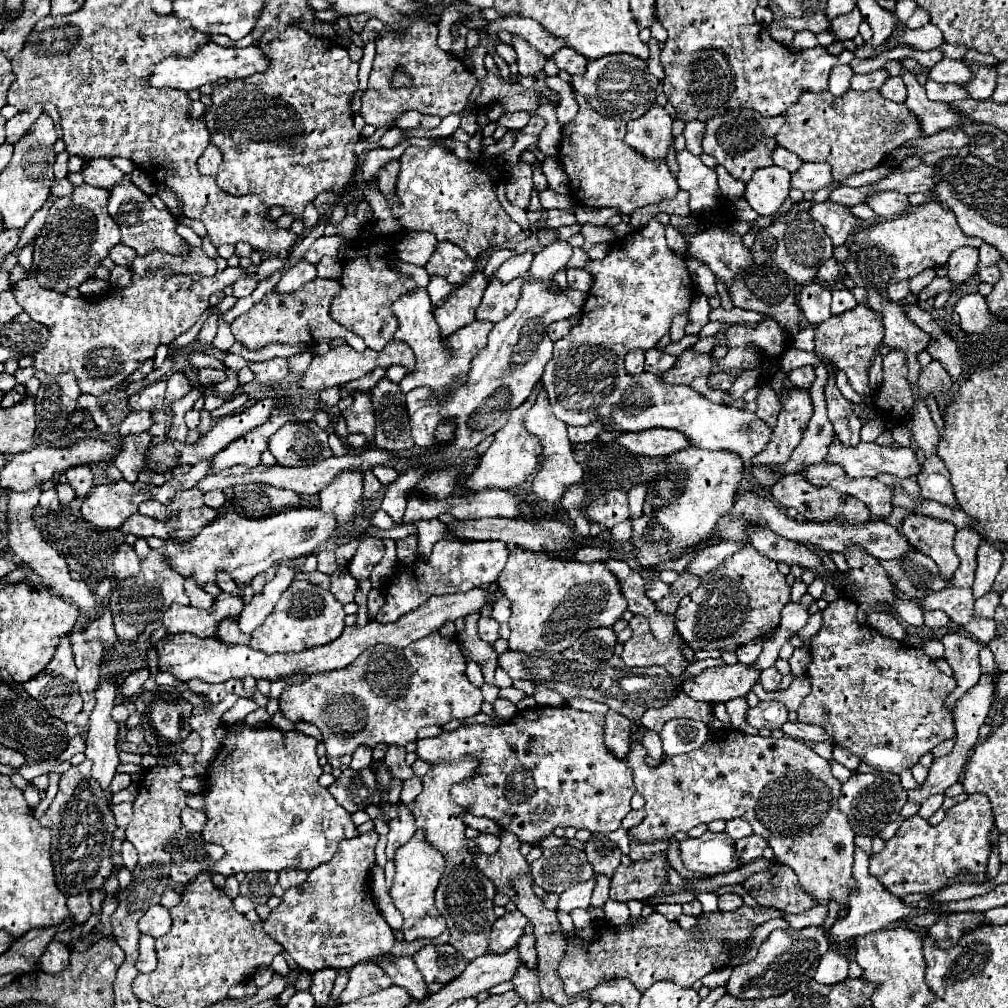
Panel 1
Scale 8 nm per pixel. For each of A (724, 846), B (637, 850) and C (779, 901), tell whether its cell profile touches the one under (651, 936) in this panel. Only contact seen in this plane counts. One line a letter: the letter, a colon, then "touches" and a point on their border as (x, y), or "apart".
A: apart
B: apart
C: touches (773, 907)

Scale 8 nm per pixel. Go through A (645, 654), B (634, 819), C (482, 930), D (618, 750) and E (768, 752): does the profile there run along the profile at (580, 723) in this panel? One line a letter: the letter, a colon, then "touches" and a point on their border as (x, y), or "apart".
A: apart
B: touches (624, 817)
C: touches (461, 782)
D: touches (605, 745)
E: touches (632, 775)

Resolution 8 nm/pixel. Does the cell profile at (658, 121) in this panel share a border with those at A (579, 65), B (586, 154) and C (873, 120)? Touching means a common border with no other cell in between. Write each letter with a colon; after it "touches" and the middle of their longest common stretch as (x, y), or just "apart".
A: apart
B: touches (636, 149)
C: apart

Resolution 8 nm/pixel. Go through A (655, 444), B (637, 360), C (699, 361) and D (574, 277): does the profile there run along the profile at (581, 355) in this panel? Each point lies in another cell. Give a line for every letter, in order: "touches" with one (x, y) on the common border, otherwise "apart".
A: touches (660, 428)
B: touches (625, 366)
C: touches (671, 384)
D: touches (593, 279)

